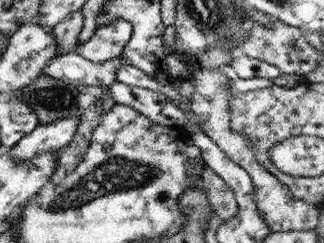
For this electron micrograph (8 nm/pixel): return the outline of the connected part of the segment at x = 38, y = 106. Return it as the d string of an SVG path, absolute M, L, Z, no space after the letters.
M39 75L21 94L41 125L61 117L78 116L82 110L79 106L81 92L77 86L51 78L51 75Z

